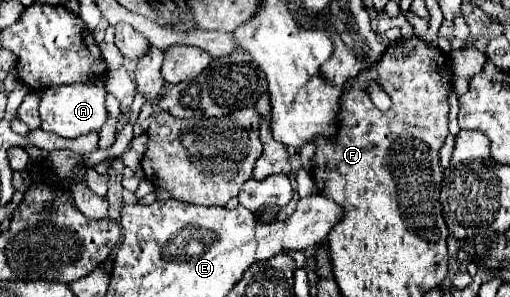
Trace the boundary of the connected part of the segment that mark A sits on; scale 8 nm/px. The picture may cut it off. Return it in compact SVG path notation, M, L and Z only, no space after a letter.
M81 82L81 84L67 84L67 86L53 86L47 88L41 96L41 128L53 132L63 138L79 138L89 132L99 132L107 120L107 106L105 106L105 84L103 82Z

